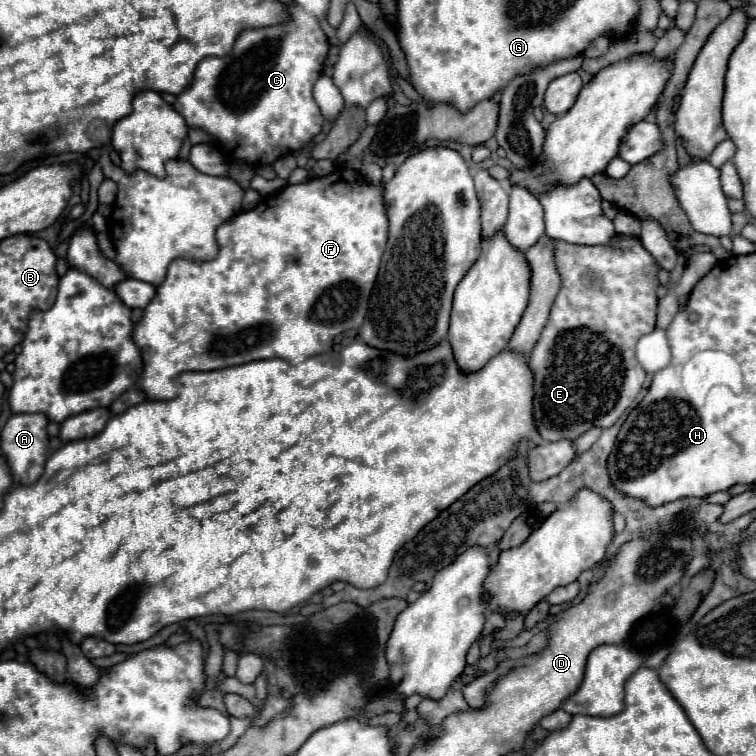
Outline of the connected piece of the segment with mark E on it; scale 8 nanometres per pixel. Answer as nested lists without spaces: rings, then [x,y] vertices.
[[[616,236],[608,246],[556,242],[556,264],[562,276],[562,288],[554,300],[550,320],[530,354],[536,392],[534,418],[546,442],[562,438],[576,440],[592,426],[610,428],[632,404],[646,378],[646,372],[634,358],[634,348],[640,336],[650,334],[656,328],[656,288],[660,286],[656,278],[660,266],[652,254],[644,250],[638,238]]]

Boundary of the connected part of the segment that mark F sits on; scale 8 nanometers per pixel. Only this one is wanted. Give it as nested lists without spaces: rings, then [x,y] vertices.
[[[338,164],[334,168],[334,172],[330,172],[326,176],[310,178],[308,182],[302,182],[302,184],[288,184],[282,192],[266,198],[263,204],[259,204],[254,210],[236,214],[230,222],[224,222],[216,232],[220,232],[220,254],[208,262],[194,262],[194,260],[176,258],[168,268],[166,280],[158,286],[156,296],[146,306],[142,320],[134,326],[132,338],[138,344],[140,352],[144,354],[144,370],[140,376],[140,388],[152,400],[174,398],[178,394],[178,380],[176,378],[182,372],[220,370],[220,368],[238,366],[238,364],[246,364],[252,360],[264,360],[264,358],[282,358],[288,364],[296,366],[296,364],[300,364],[312,356],[324,354],[324,350],[332,348],[334,338],[340,336],[340,332],[344,334],[346,330],[358,330],[364,322],[366,312],[368,312],[368,298],[372,294],[372,288],[374,288],[374,282],[376,282],[376,276],[380,270],[380,260],[382,260],[386,240],[388,240],[384,186],[382,184],[370,184],[362,178],[360,172]]]

